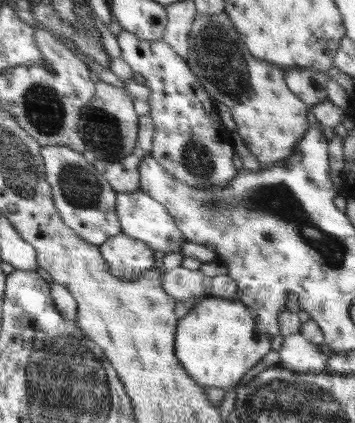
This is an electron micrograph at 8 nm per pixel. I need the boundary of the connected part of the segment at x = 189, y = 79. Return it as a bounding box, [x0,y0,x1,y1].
[117,29,237,187]

